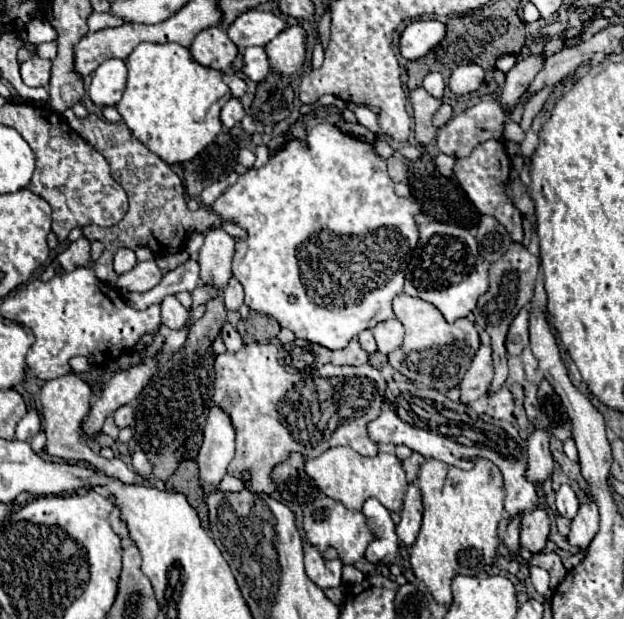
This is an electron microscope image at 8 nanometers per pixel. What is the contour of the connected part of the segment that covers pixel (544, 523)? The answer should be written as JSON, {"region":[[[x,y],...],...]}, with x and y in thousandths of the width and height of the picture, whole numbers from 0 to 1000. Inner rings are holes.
{"region":[[[857,821],[854,827],[841,827],[835,837],[835,882],[841,882],[851,895],[861,895],[873,885],[880,866],[883,840],[873,821]]]}

